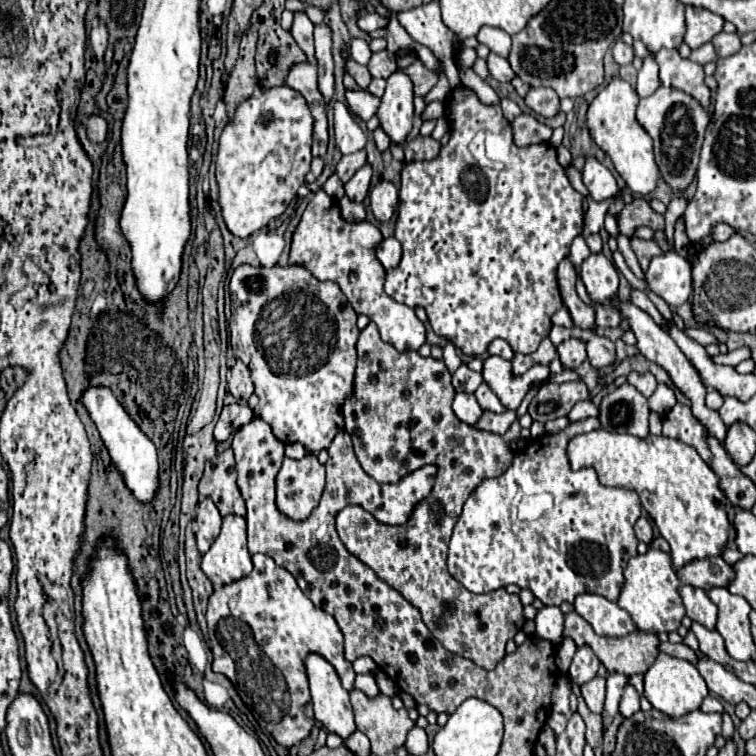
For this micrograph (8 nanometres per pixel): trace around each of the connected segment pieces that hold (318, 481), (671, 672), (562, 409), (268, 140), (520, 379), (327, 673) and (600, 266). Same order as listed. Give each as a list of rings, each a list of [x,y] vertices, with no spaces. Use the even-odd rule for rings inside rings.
[[[314,454],[302,460],[284,458],[276,478],[276,504],[292,520],[306,520],[324,490],[324,464]]]
[[[660,652],[656,662],[644,674],[644,696],[650,700],[650,704],[656,710],[678,718],[678,716],[686,716],[694,710],[698,710],[702,700],[708,696],[708,688],[694,664],[690,664],[688,660],[672,658],[672,656]]]
[[[546,382],[542,384],[534,402],[530,404],[528,414],[532,416],[532,420],[546,424],[548,420],[568,416],[576,402],[582,402],[588,398],[590,394],[584,382],[564,382],[564,384]]]
[[[286,84],[262,90],[258,96],[250,96],[238,104],[234,118],[224,126],[224,132],[220,136],[216,160],[220,208],[224,222],[234,236],[248,238],[252,232],[264,228],[272,218],[278,218],[296,198],[296,192],[304,184],[304,178],[310,170],[312,130],[314,118],[310,114],[310,106],[306,106],[306,100],[302,98],[302,94],[298,94],[298,90],[290,90],[290,86]]]
[[[490,356],[484,360],[484,370],[482,370],[484,382],[494,390],[494,394],[500,398],[500,402],[508,410],[516,410],[520,402],[524,400],[528,388],[532,384],[540,384],[542,378],[546,380],[550,376],[548,366],[532,366],[526,374],[514,376],[512,364],[500,356]]]
[[[314,652],[304,658],[304,666],[310,682],[316,720],[340,738],[346,738],[356,730],[356,724],[348,692],[342,688],[334,666]]]
[[[590,254],[582,262],[582,280],[594,304],[614,300],[618,292],[618,270],[604,254]]]

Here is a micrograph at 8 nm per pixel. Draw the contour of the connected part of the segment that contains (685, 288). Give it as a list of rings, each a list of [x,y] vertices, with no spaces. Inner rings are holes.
[[[666,252],[652,258],[646,272],[646,282],[672,308],[688,302],[692,296],[692,268],[688,260],[676,252]]]

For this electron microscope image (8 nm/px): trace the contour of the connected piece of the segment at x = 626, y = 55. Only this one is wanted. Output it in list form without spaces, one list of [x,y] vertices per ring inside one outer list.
[[[616,40],[616,44],[614,44],[614,48],[612,48],[612,54],[614,54],[614,60],[616,60],[616,64],[632,64],[632,60],[634,60],[634,52],[632,52],[632,46],[628,46],[628,44],[624,44],[622,40]]]

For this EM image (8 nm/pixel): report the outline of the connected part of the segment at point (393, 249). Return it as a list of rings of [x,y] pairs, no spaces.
[[[384,238],[382,244],[378,246],[378,260],[386,270],[392,270],[400,264],[402,258],[402,246],[396,238]]]

